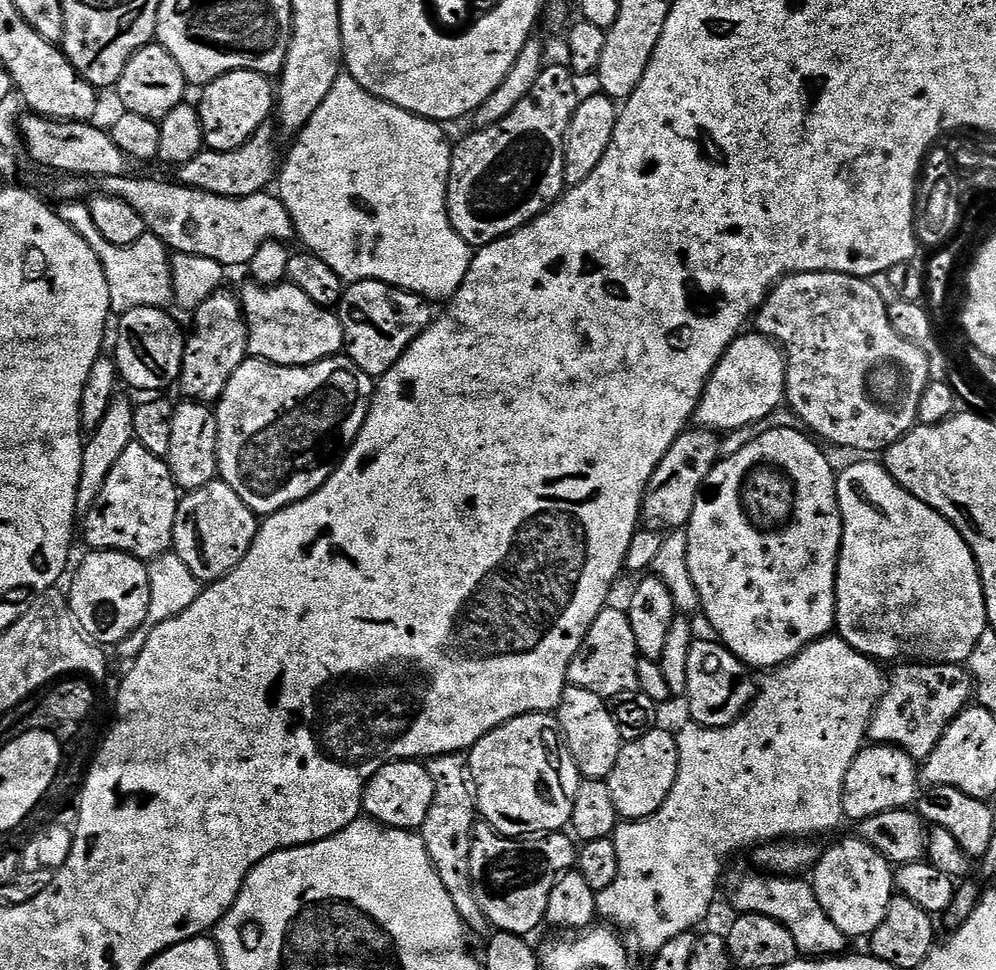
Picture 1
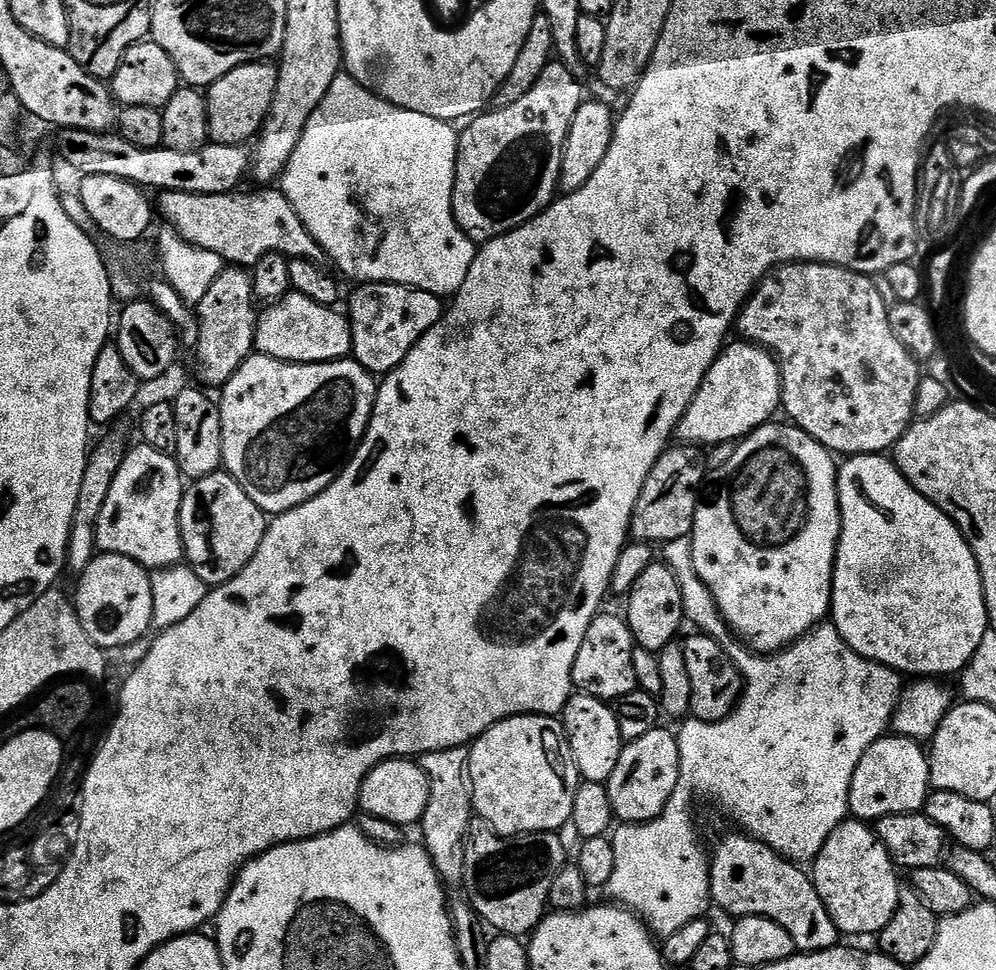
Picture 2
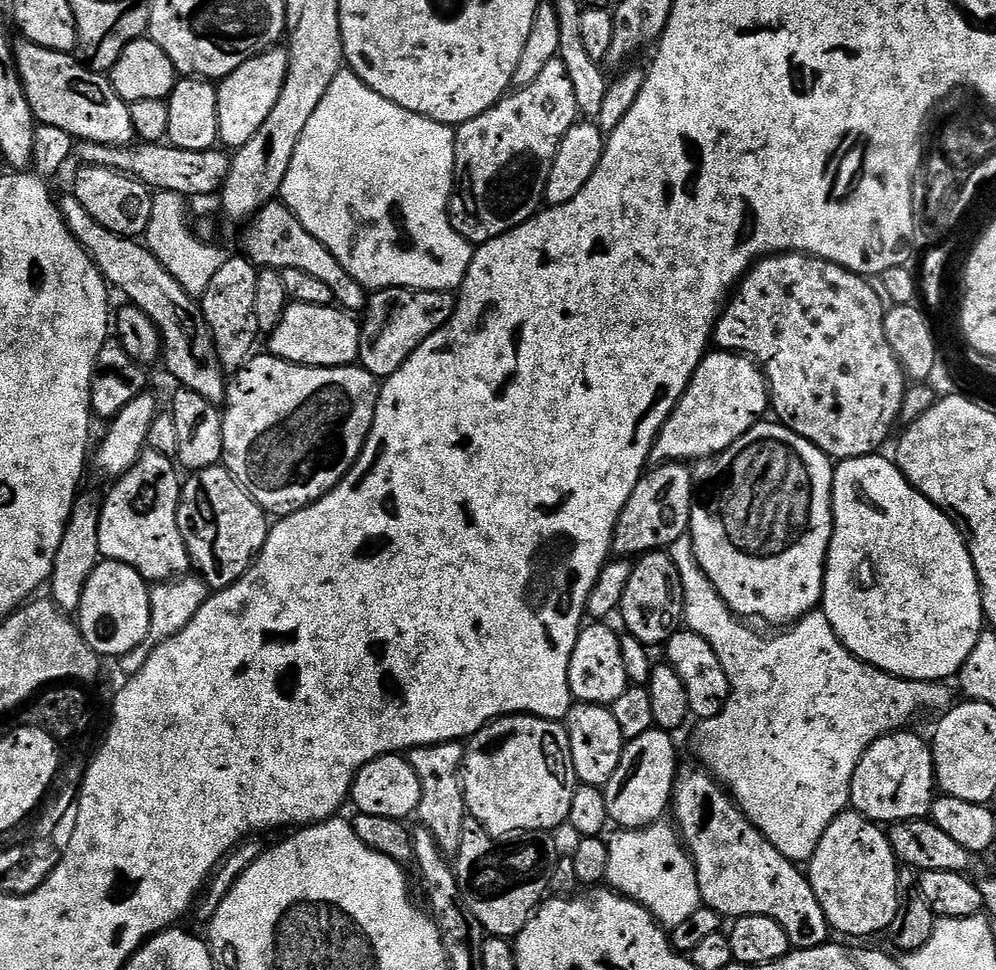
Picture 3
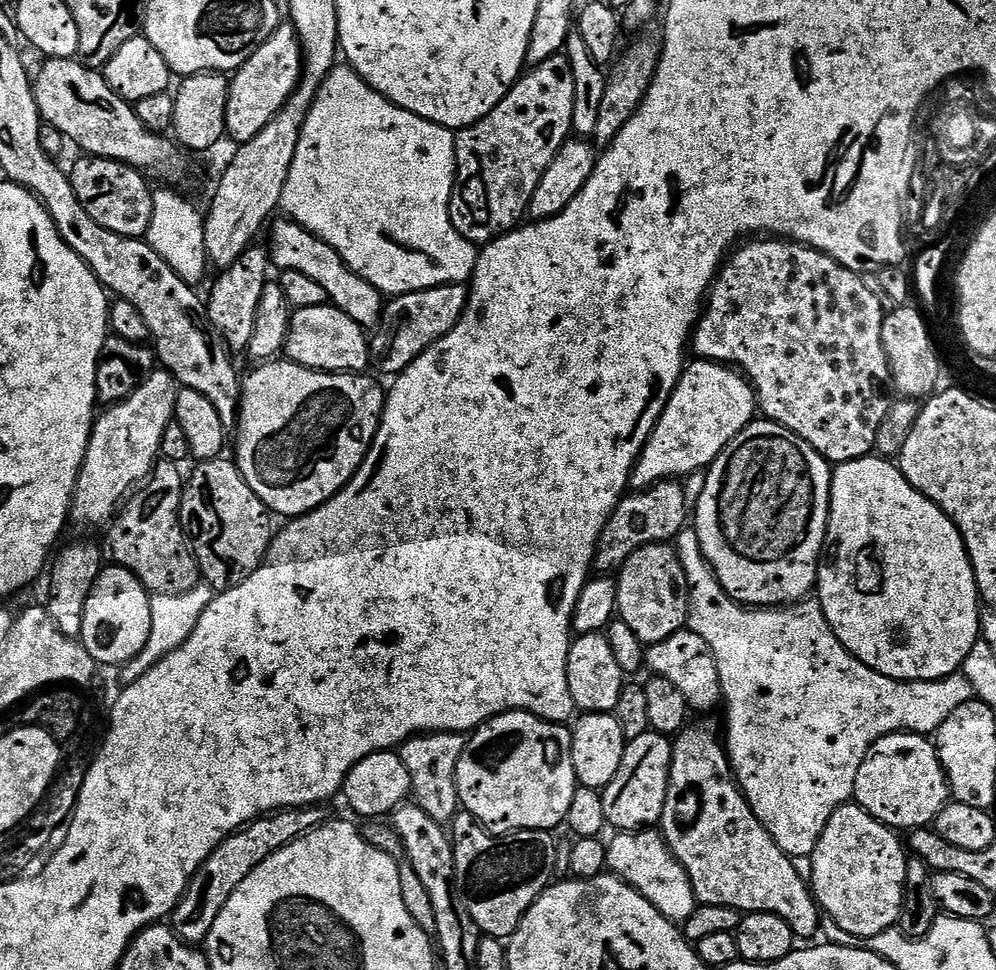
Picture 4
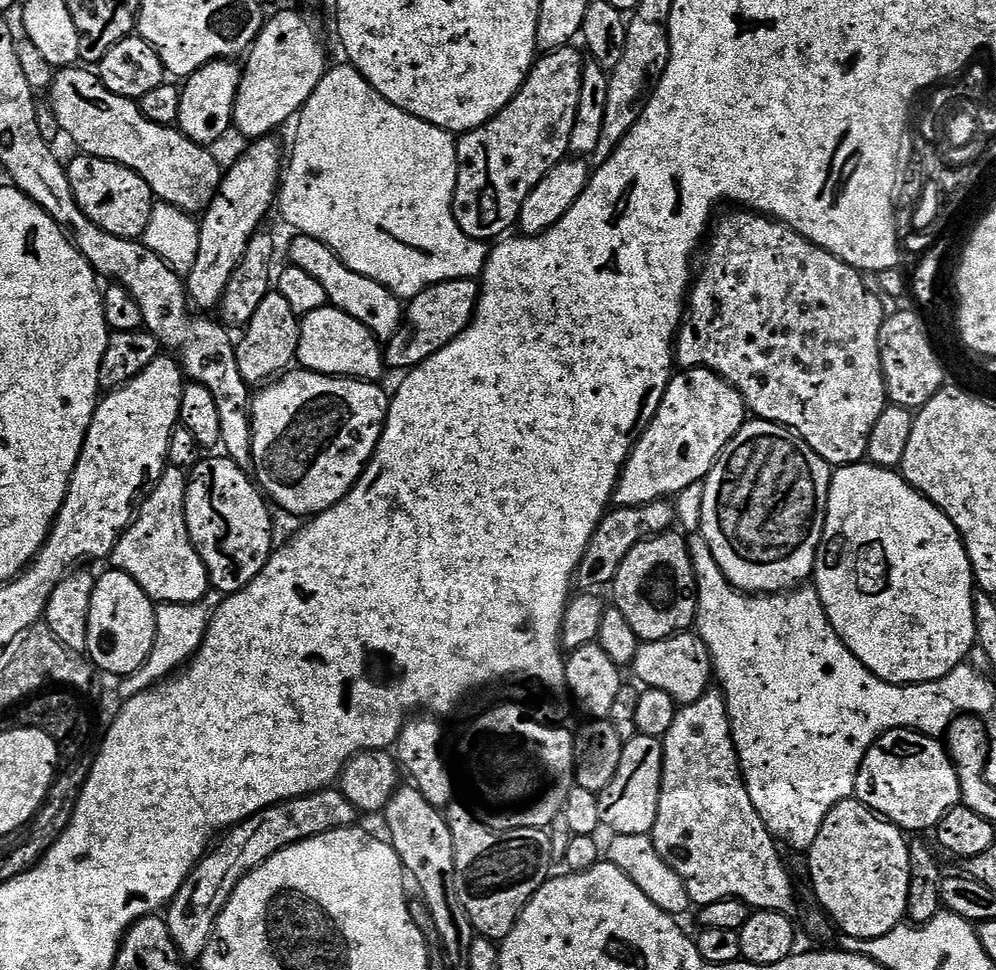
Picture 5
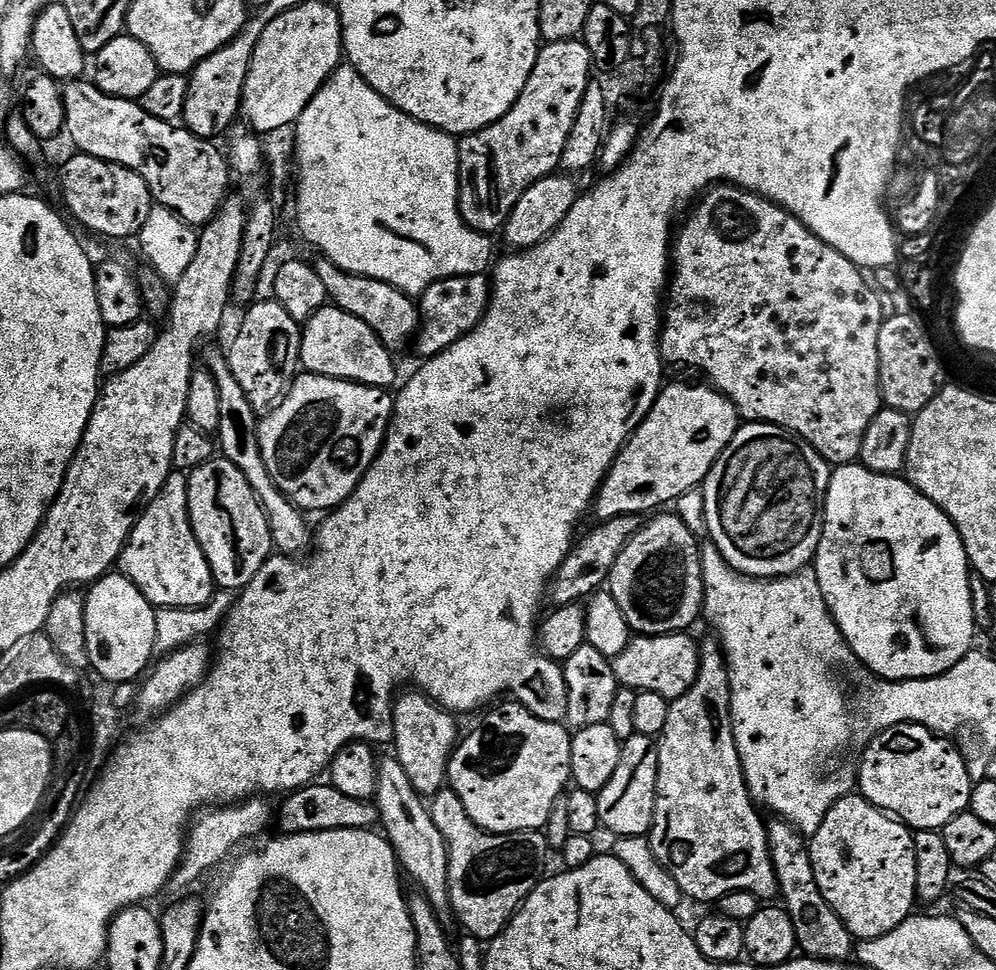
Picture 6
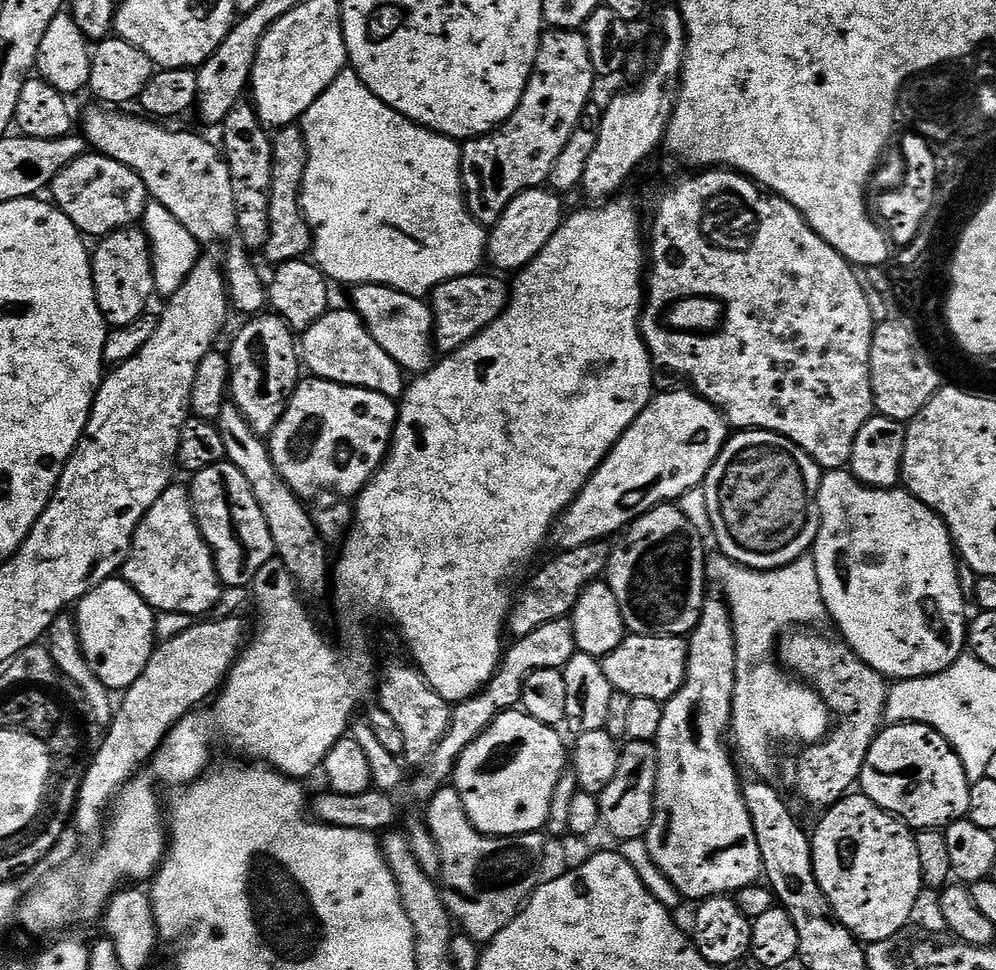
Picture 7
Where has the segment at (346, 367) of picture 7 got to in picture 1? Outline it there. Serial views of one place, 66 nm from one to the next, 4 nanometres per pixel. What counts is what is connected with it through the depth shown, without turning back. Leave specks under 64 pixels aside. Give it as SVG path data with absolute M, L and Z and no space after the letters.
M248 282L244 292L239 293L240 305L244 307L244 317L248 323L248 356L258 360L269 360L271 364L281 364L287 368L301 368L319 360L329 360L344 352L344 331L339 315L333 309L318 306L314 298L302 294L298 286L290 283L257 284Z

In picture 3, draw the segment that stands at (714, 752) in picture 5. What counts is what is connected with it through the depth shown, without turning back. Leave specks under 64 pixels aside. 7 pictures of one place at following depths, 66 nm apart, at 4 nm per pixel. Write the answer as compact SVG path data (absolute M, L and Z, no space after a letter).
M699 771L677 775L670 812L676 815L675 827L696 868L703 907L712 908L722 918L774 918L796 950L829 943L828 919L807 875L748 821L728 789L711 772Z

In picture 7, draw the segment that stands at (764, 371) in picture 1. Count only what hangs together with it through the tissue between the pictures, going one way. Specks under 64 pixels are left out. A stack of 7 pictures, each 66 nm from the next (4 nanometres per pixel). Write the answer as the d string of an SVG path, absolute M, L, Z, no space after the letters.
M687 390L688 392L664 392L653 395L651 402L646 406L646 410L642 410L642 414L638 414L635 422L626 430L626 434L622 434L622 438L610 450L610 454L602 461L600 468L594 470L594 474L586 482L586 486L578 495L572 499L572 505L567 508L563 516L557 519L554 525L554 544L556 540L557 549L567 550L569 548L577 548L583 544L595 544L597 542L607 541L607 536L615 537L617 534L623 533L628 525L634 523L642 514L649 512L651 508L657 508L660 504L679 501L680 497L687 494L691 488L698 488L703 485L704 480L708 477L708 471L714 466L714 462L718 458L718 454L724 449L724 444L727 442L730 435L729 425L721 414L719 408L715 408L709 400L703 400L697 396L695 391Z

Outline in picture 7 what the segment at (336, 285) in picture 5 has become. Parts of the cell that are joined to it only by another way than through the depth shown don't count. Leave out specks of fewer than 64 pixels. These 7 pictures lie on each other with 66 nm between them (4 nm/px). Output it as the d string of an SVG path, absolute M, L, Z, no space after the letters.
M358 284L351 289L351 307L360 315L368 333L394 358L405 373L428 371L434 363L434 325L431 307L421 297L411 296L381 284Z

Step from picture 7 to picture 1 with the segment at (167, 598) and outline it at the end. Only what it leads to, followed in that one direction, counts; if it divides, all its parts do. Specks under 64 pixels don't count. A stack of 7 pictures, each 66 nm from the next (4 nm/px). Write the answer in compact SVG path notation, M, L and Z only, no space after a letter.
M133 443L122 450L114 470L98 494L98 502L83 517L84 540L92 550L125 552L151 562L172 547L174 518L180 505L178 491L165 457L150 454L146 446Z

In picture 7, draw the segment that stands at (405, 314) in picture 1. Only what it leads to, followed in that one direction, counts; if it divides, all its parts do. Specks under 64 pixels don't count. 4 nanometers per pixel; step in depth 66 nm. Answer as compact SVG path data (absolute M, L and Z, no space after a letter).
M473 274L471 276L463 276L462 278L454 278L442 282L430 294L430 307L432 310L432 323L434 325L434 344L437 349L441 348L441 353L451 354L457 352L466 342L470 342L478 334L482 334L482 330L486 330L501 314L508 304L510 288L507 283L503 284L499 280L501 277L484 276L485 274Z

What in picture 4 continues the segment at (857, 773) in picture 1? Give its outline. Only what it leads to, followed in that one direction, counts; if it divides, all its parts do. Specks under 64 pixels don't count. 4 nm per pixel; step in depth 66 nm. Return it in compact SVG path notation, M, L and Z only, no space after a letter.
M905 731L878 738L878 742L870 746L862 766L858 766L854 800L875 820L882 821L893 830L929 827L950 800L948 780L935 743L928 736Z

